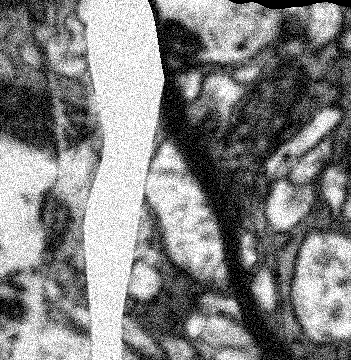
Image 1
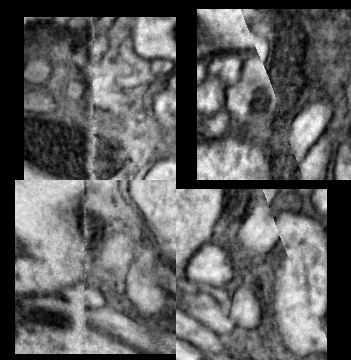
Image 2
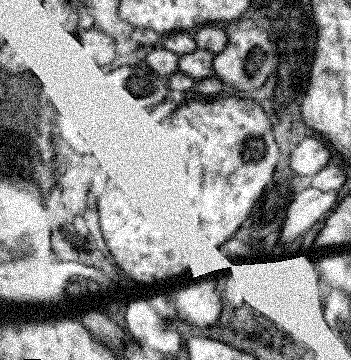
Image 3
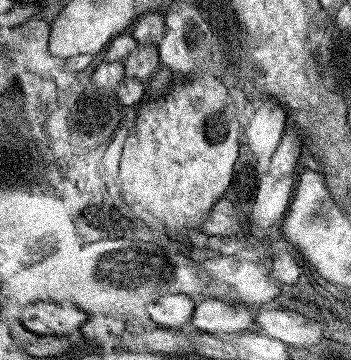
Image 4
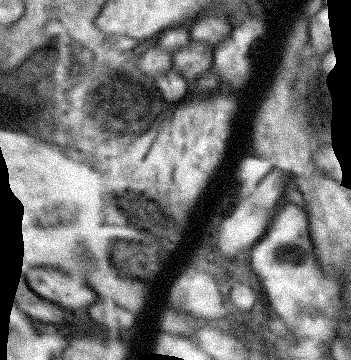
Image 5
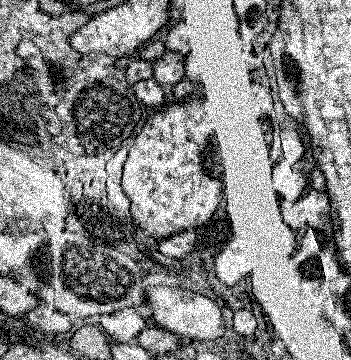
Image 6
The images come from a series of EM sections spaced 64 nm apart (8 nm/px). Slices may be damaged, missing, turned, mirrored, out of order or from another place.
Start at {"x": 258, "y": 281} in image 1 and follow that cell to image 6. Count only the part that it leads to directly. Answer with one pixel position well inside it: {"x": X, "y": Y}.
{"x": 245, "y": 322}

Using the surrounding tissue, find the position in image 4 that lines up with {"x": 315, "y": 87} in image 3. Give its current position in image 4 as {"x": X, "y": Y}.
{"x": 256, "y": 48}

